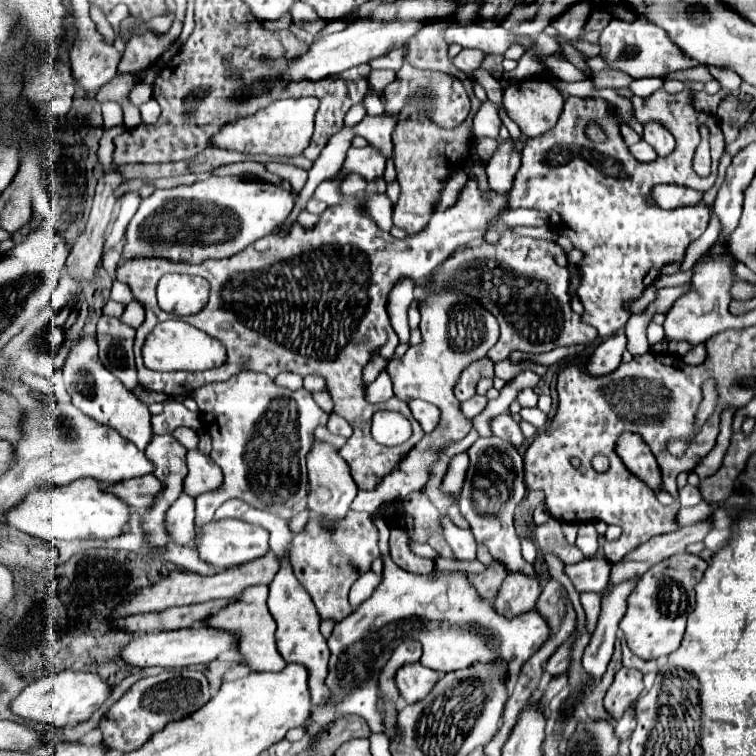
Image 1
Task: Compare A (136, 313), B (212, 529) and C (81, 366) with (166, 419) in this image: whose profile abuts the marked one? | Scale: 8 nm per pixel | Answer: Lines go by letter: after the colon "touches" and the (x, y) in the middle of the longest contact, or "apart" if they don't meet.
A: apart
B: apart
C: touches (150, 425)

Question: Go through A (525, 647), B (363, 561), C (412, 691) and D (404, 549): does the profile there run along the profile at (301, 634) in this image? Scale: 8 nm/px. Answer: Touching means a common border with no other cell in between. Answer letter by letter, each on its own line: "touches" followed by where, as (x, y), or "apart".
A: touches (326, 676)
B: touches (304, 587)
C: apart
D: apart

